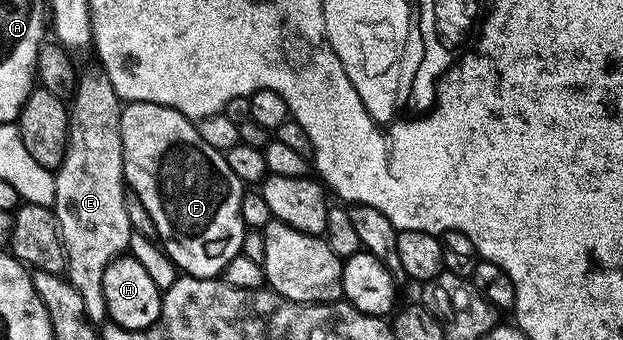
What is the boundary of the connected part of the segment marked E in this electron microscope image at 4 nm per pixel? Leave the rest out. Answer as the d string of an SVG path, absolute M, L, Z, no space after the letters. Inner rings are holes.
M91 62L81 67L76 94L71 97L68 114L68 149L56 173L54 211L64 243L66 278L82 294L88 319L100 322L106 316L102 294L102 274L117 256L128 252L133 231L126 215L126 181L122 154L122 101L114 90L106 70Z

